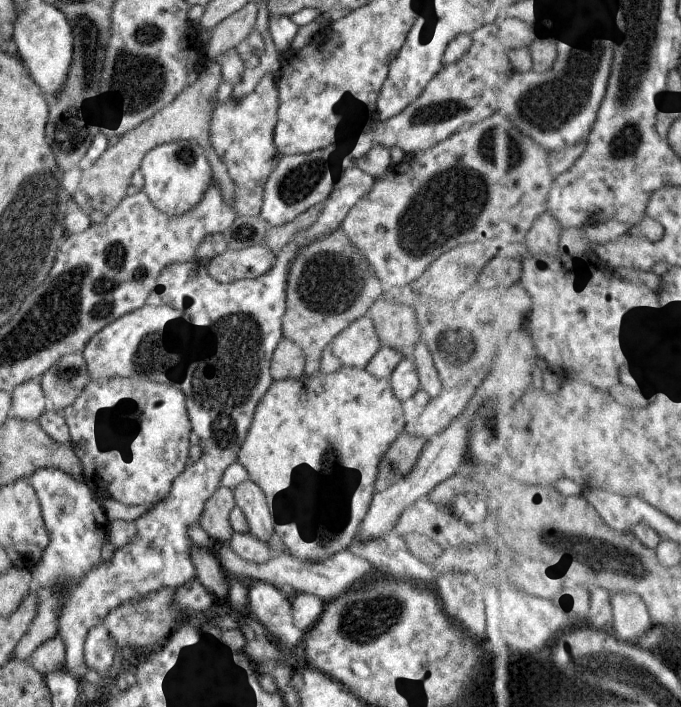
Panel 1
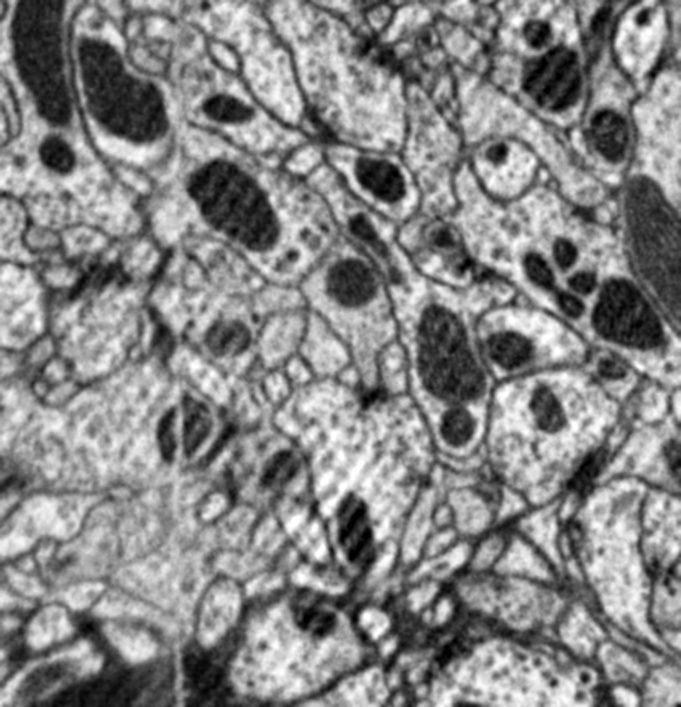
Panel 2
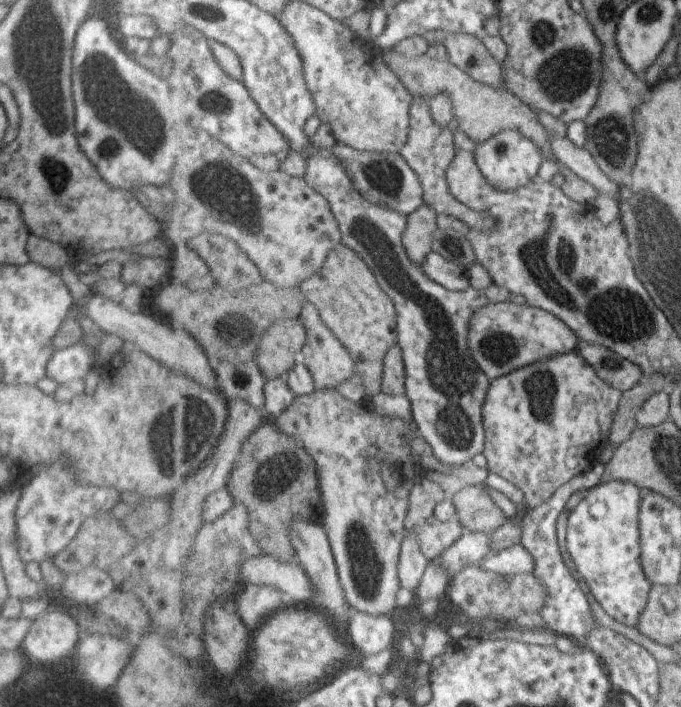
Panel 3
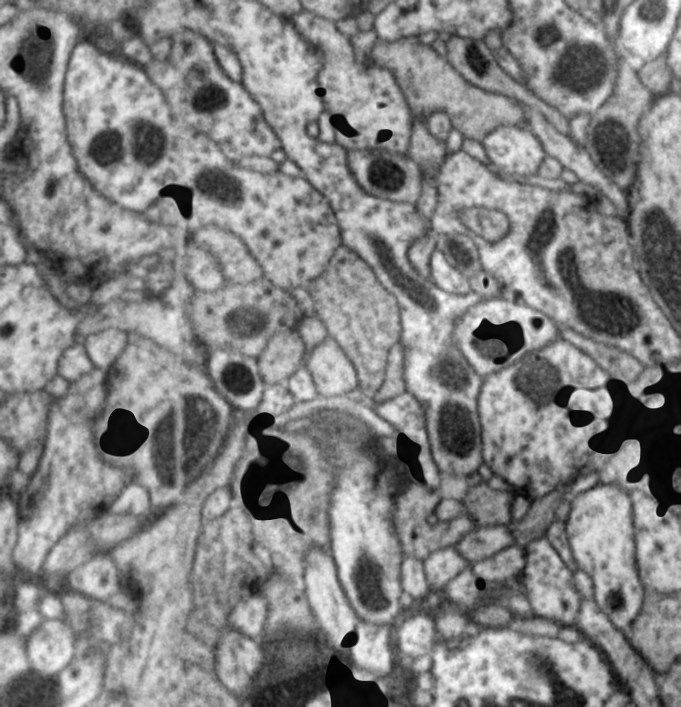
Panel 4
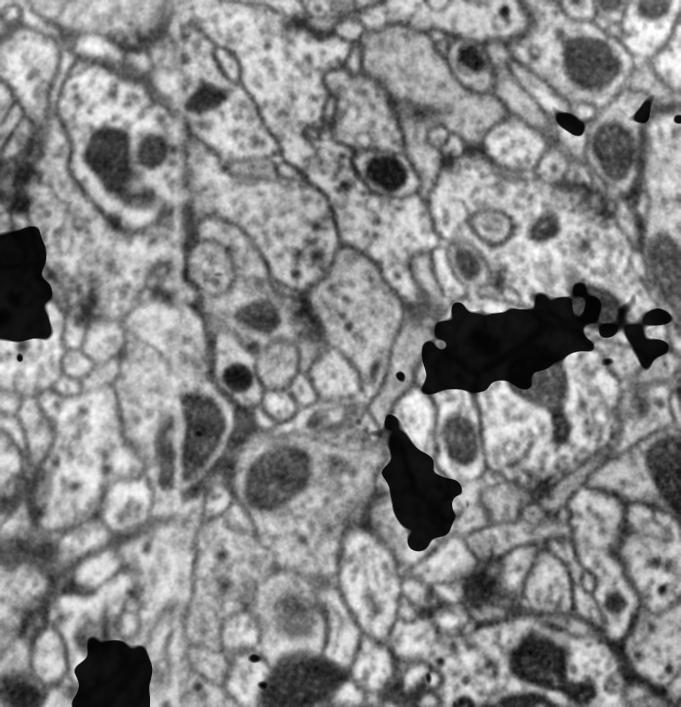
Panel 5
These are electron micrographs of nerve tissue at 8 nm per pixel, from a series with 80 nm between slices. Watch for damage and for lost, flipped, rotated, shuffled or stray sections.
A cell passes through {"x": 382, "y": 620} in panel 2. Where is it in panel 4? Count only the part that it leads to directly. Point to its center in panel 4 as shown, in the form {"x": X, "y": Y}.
{"x": 370, "y": 649}

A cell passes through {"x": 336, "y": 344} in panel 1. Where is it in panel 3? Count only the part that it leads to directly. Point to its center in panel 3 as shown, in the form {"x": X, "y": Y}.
{"x": 329, "y": 362}

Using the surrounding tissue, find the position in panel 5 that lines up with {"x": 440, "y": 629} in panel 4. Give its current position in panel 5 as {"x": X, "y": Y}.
{"x": 440, "y": 629}

